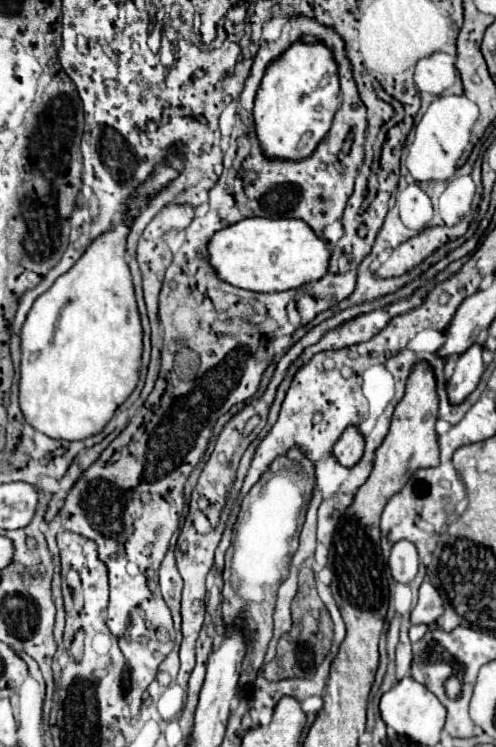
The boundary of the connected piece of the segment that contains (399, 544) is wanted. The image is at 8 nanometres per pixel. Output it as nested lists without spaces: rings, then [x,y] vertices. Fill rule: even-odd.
[[[400,539],[394,543],[392,547],[392,553],[390,553],[390,571],[392,571],[392,577],[400,583],[408,583],[416,577],[416,571],[418,571],[418,551],[416,551],[416,545],[412,541],[406,541],[406,539]]]

